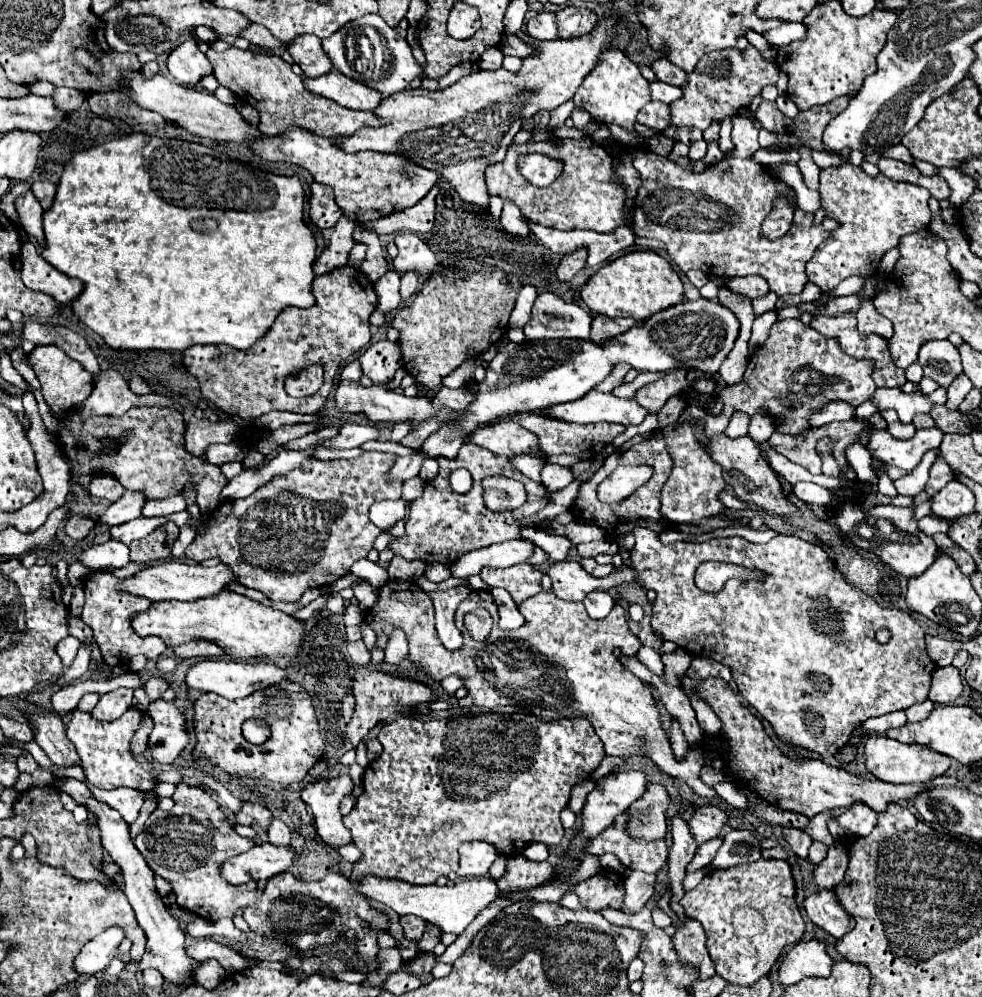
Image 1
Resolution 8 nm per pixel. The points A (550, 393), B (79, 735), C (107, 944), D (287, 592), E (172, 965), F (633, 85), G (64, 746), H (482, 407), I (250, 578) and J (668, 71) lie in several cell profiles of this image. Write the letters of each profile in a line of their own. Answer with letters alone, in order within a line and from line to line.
A H
B
C
D I
E
F
G
J

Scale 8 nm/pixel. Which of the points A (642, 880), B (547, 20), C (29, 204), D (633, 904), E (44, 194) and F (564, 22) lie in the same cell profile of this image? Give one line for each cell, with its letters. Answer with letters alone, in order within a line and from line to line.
A D
B
C
E
F

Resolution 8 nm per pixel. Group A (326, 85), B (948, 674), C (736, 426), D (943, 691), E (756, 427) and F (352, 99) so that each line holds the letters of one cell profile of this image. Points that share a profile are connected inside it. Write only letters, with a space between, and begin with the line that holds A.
A F
B D
C
E

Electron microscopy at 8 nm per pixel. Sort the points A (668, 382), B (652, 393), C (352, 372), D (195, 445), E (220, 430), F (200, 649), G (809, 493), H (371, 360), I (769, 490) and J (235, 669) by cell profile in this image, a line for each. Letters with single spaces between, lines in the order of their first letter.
A B
C
D E
F
G
H
I
J

